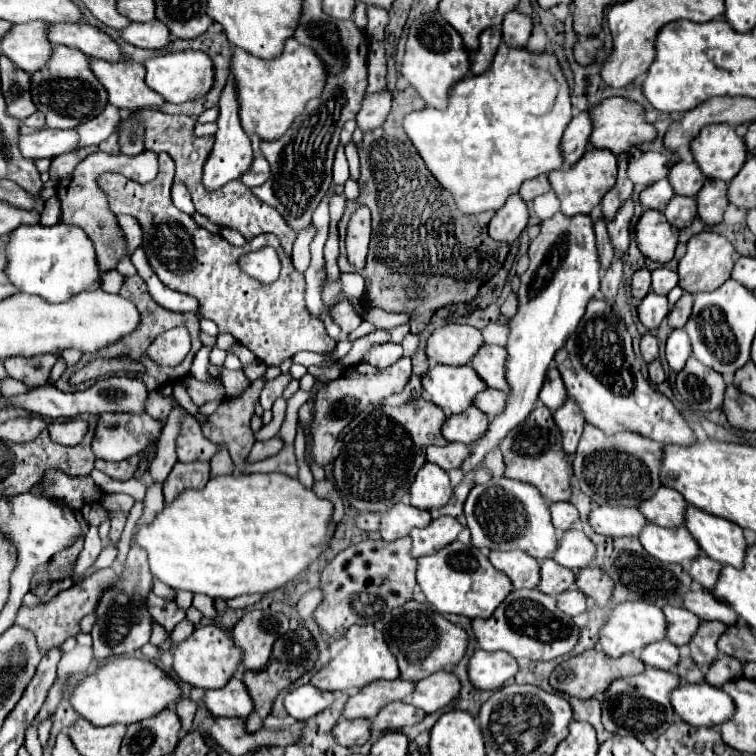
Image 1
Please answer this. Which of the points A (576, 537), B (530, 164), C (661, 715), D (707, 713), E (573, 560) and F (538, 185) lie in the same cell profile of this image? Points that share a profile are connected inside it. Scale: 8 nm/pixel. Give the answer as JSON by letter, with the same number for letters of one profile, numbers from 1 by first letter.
{"A":1,"B":2,"C":3,"D":4,"E":1,"F":5}

